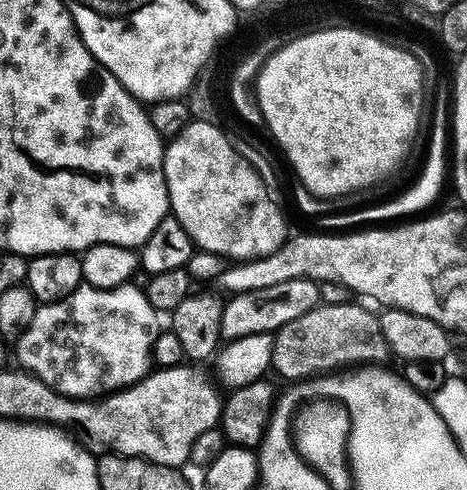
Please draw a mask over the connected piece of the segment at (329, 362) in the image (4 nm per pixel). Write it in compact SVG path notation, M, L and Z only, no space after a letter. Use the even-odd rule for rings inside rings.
M356 302L338 305L319 303L314 310L302 314L302 318L294 318L294 322L286 322L286 326L280 328L272 355L272 368L278 375L292 380L288 382L307 382L321 374L348 370L353 366L376 366L389 356L389 346L383 336L380 317L375 311L372 313L370 309L363 308Z

